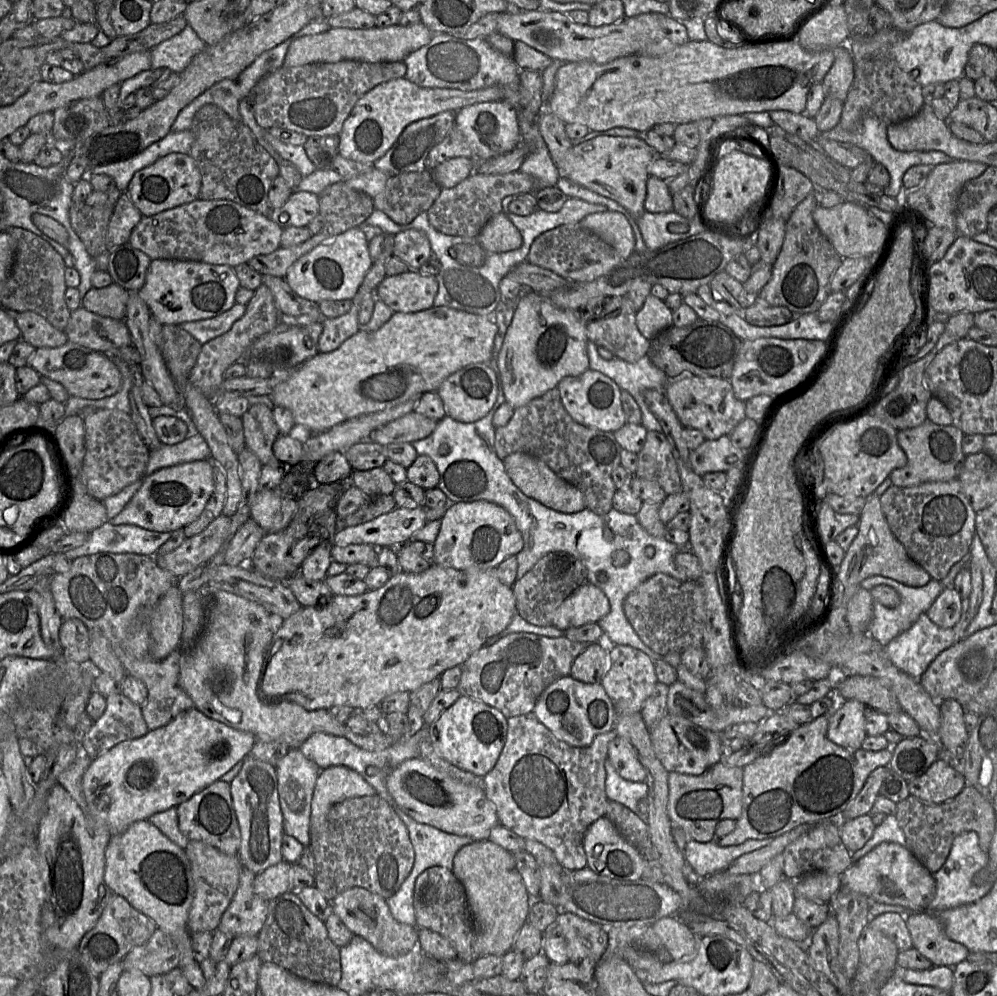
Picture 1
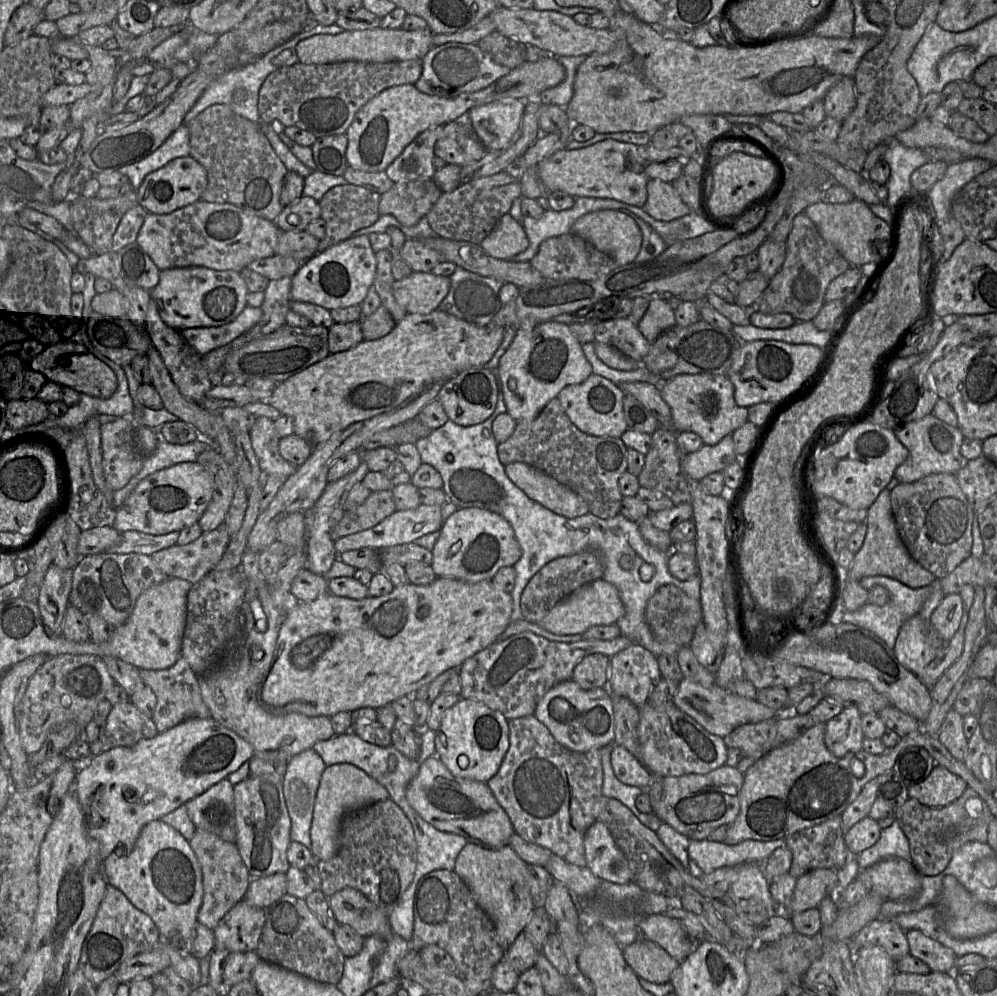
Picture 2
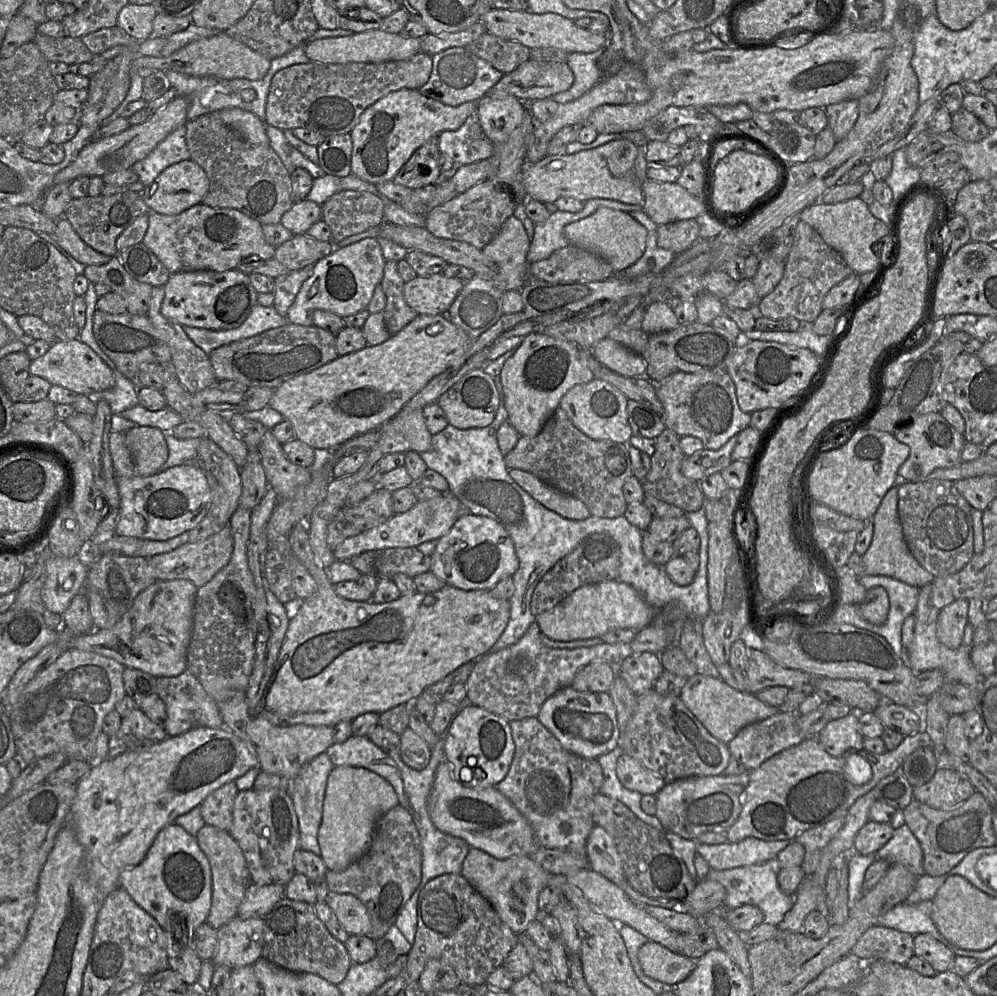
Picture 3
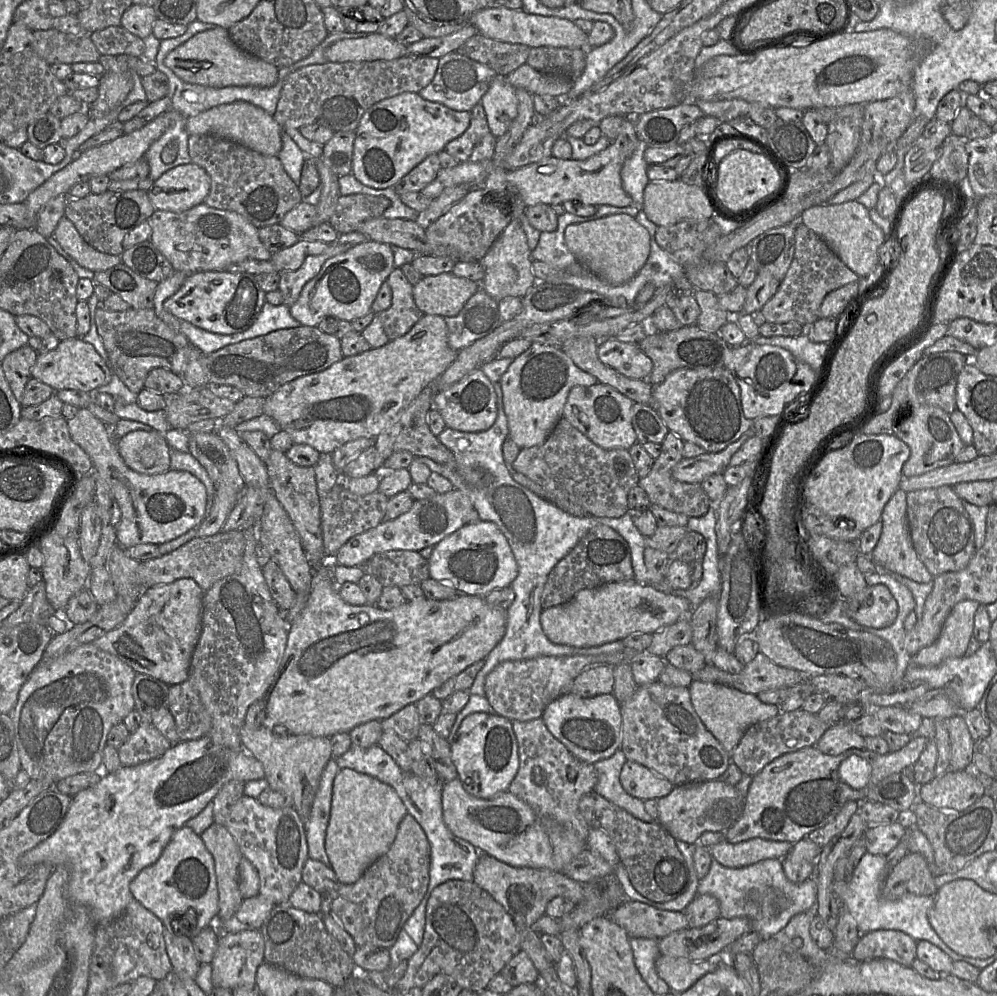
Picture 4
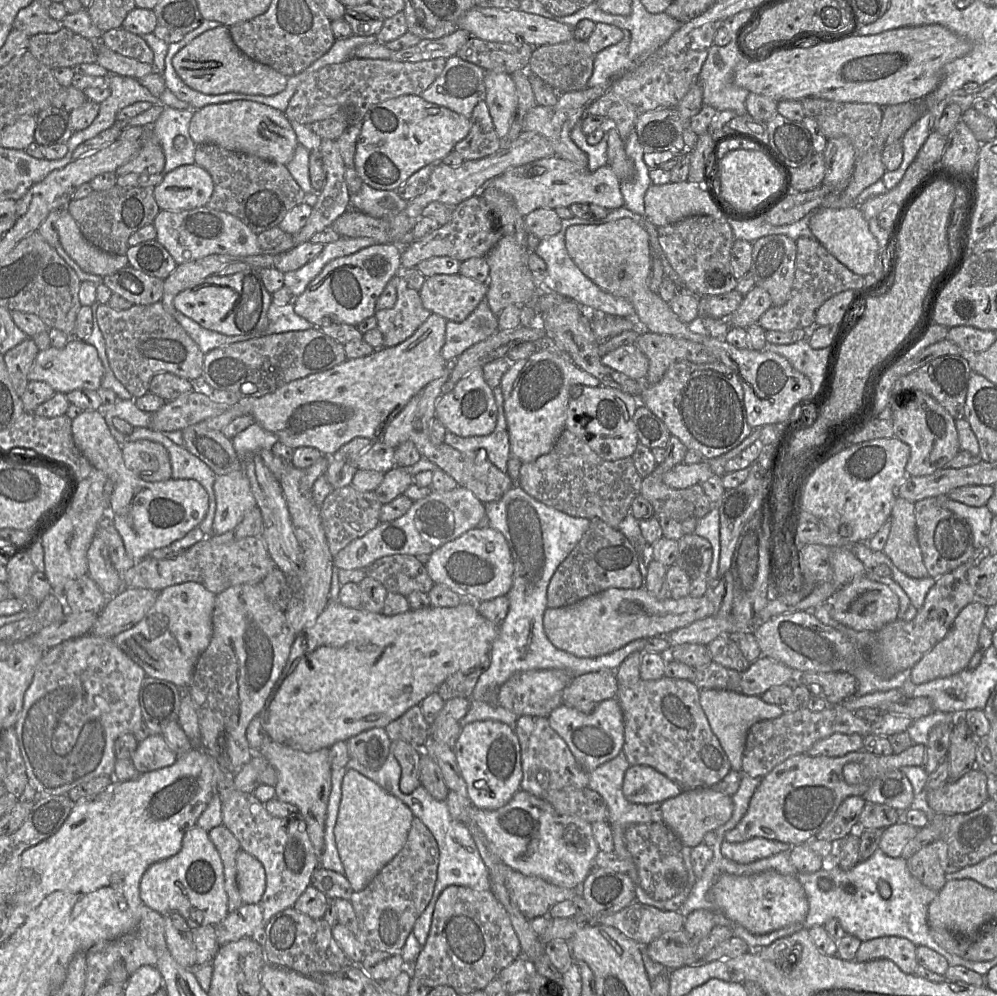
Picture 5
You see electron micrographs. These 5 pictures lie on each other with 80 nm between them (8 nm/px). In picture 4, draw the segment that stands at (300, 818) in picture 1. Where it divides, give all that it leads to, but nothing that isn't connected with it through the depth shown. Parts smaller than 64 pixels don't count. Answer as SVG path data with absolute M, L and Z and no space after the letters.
M335 759L329 760L322 773L311 813L304 821L309 857L327 866L330 866L330 861L325 850L325 837L331 811L333 782L339 770Z

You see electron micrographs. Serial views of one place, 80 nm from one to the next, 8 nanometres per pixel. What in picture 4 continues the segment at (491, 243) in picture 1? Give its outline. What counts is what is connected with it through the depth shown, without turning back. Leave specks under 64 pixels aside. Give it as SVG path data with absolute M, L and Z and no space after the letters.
M511 219L479 262L485 272L481 288L497 302L506 297L522 298L538 282L531 269L532 258L527 238L518 219Z

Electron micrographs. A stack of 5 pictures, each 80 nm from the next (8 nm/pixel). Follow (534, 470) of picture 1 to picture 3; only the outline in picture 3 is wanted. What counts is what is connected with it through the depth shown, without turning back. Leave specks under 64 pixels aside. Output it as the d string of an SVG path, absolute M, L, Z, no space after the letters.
M509 469L508 472L532 498L558 515L577 521L587 519L591 515L581 500L555 489L533 474L520 469Z

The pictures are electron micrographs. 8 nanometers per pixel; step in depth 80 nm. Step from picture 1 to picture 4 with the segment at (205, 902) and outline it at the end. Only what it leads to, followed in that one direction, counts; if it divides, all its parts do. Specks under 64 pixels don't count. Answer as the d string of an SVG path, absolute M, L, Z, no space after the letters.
M213 823L200 837L214 859L218 890L218 924L231 918L243 901L239 890L239 864L243 855L224 825Z

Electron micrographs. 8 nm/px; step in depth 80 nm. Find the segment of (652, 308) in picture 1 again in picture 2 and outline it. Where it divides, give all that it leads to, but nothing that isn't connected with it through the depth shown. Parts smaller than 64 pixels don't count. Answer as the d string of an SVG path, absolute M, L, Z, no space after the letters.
M651 299L647 311L637 327L643 336L652 343L661 333L676 325L674 310L668 303L661 299Z

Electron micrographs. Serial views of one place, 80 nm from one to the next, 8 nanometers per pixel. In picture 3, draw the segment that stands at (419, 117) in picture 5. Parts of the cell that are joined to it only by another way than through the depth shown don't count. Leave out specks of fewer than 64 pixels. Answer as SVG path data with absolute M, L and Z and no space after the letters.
M400 89L389 93L366 108L350 132L351 174L374 185L393 181L418 148L443 131L459 129L476 110L477 105L477 101L470 101L458 106L448 106L427 98L414 89Z

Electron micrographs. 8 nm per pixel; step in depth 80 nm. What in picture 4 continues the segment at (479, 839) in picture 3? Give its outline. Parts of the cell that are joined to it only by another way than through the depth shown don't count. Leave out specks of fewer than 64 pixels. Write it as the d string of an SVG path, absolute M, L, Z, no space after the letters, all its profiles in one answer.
M454 779L442 785L442 808L443 820L455 836L468 841L481 853L511 866L562 872L568 863L587 849L587 840L579 838L573 828L567 828L552 818L537 814L525 801L508 791L499 792L488 799L477 798L464 789L459 779Z

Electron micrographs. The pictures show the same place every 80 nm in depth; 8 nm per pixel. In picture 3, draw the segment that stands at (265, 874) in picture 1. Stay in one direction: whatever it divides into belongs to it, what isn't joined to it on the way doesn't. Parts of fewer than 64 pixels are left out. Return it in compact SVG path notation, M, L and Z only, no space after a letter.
M250 881L237 916L243 919L263 918L285 896L280 884L257 885Z

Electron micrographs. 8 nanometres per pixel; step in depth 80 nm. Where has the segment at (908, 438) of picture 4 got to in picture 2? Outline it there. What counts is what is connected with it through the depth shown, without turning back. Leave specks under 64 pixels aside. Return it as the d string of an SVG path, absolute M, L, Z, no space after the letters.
M928 414L922 419L909 422L902 428L894 430L896 438L907 448L906 460L896 467L893 477L899 483L912 483L930 474L950 473L956 474L964 465L964 457L960 448L964 440L962 432Z

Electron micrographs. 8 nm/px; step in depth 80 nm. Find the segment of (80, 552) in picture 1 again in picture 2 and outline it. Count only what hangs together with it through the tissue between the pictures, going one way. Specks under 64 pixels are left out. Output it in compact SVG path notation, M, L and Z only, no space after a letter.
M129 530L120 533L118 543L107 549L106 553L115 554L143 554L149 555L176 545L179 532L174 531L164 535L151 535L139 531Z

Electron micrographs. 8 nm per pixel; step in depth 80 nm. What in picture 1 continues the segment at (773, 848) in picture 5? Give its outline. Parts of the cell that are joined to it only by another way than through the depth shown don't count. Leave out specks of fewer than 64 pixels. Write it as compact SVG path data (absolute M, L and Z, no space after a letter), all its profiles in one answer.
M771 838L749 839L742 844L722 847L714 840L697 842L688 840L684 849L684 858L700 878L724 871L743 854L753 852L772 842Z

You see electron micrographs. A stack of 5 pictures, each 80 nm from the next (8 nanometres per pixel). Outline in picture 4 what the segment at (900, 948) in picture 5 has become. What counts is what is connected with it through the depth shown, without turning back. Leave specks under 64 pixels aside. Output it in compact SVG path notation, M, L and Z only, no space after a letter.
M875 930L863 934L851 954L851 960L864 962L891 959L911 967L916 959L917 941L898 930Z

